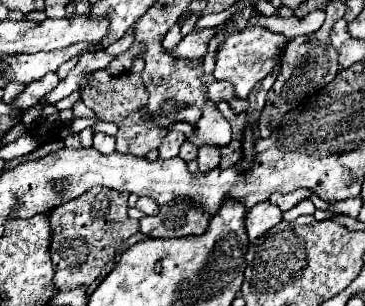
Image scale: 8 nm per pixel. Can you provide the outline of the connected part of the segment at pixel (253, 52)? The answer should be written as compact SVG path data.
M247 27L241 33L233 33L231 37L227 37L221 45L219 45L219 53L217 53L217 65L215 65L215 79L225 79L229 83L233 83L235 87L235 95L241 99L249 97L249 91L261 81L265 79L269 73L275 71L277 63L275 57L281 55L287 47L289 39L285 35L279 33L271 33L265 27Z

